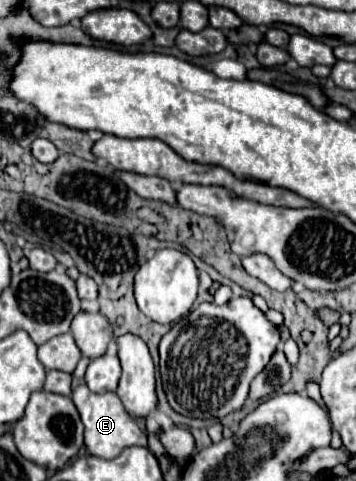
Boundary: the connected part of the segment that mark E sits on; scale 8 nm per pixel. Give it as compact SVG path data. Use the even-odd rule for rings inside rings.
M81 384L73 390L71 398L85 424L85 446L93 456L115 458L127 446L147 446L147 436L141 432L141 428L135 424L135 420L125 412L125 408L115 392L95 394L85 384Z

